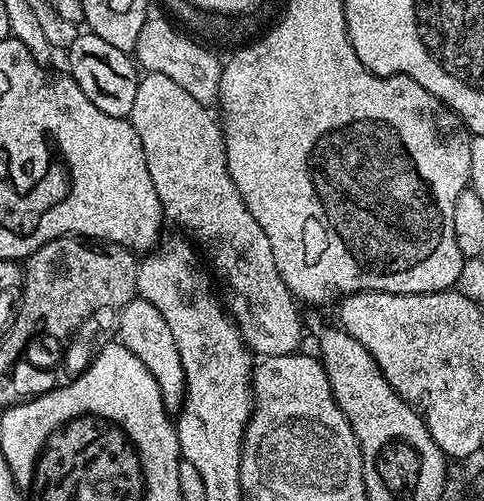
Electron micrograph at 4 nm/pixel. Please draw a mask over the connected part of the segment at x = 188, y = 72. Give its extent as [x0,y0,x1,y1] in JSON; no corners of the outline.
[133,16,224,106]

